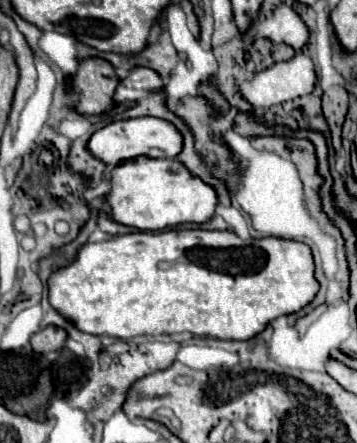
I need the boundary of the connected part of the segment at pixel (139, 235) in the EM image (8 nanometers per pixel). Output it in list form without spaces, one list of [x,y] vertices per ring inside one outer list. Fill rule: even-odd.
[[[163,230],[131,232],[103,242],[87,242],[69,266],[57,268],[47,280],[49,304],[77,330],[95,336],[133,338],[161,334],[209,334],[215,338],[249,340],[271,320],[299,312],[319,290],[313,278],[313,256],[307,244],[283,238],[243,240],[225,230]]]

